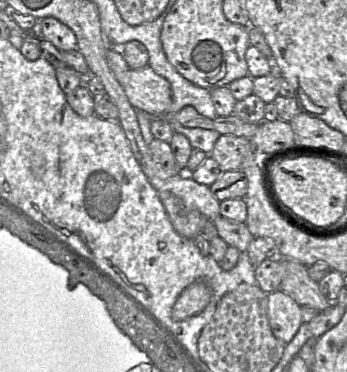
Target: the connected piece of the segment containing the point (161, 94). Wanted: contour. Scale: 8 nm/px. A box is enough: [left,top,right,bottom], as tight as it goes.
[123,65,172,115]

